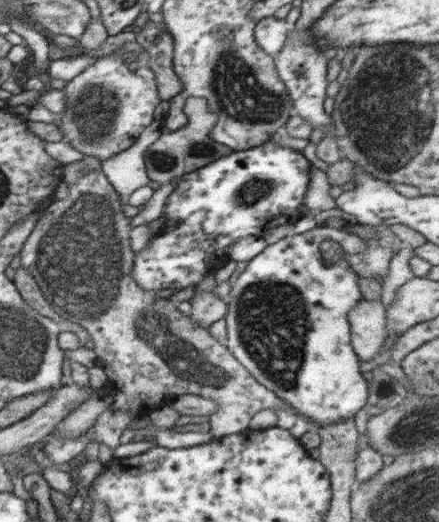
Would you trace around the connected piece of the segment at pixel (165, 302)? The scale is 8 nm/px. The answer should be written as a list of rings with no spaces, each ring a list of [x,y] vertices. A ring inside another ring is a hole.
[[[93,169],[93,171],[83,171],[83,175],[77,181],[77,183],[68,184],[69,192],[68,197],[64,201],[54,201],[49,206],[46,207],[44,214],[36,223],[32,234],[27,238],[24,243],[23,249],[20,251],[20,267],[26,269],[32,278],[37,281],[37,285],[45,299],[49,301],[50,305],[53,305],[60,316],[65,316],[66,319],[77,322],[79,325],[84,327],[89,333],[90,339],[94,342],[93,350],[97,355],[97,362],[108,376],[108,387],[114,391],[115,401],[112,402],[97,418],[94,425],[87,429],[82,435],[73,438],[65,438],[64,436],[52,436],[46,438],[46,446],[44,447],[45,455],[53,461],[54,463],[66,463],[70,459],[74,459],[76,455],[80,455],[82,451],[85,451],[86,445],[92,443],[92,441],[98,441],[100,444],[105,443],[108,447],[114,451],[116,447],[120,445],[120,436],[129,423],[134,419],[138,418],[138,408],[132,407],[130,405],[130,397],[133,395],[142,395],[142,403],[146,405],[156,405],[156,403],[162,403],[164,399],[173,400],[175,396],[184,394],[194,394],[200,397],[207,397],[208,399],[213,399],[217,403],[217,410],[210,415],[209,423],[211,424],[211,430],[216,439],[222,436],[229,436],[234,434],[244,433],[248,430],[248,423],[250,419],[254,417],[255,413],[262,411],[262,409],[277,409],[277,407],[283,407],[283,409],[292,410],[296,415],[296,421],[294,427],[291,427],[290,434],[294,438],[302,437],[302,434],[308,433],[308,431],[317,431],[318,425],[312,420],[308,420],[306,416],[299,414],[292,409],[290,404],[287,404],[281,397],[278,397],[273,391],[270,391],[267,387],[264,387],[258,380],[256,380],[250,373],[235,359],[235,357],[228,351],[225,344],[218,342],[216,338],[211,336],[208,329],[204,329],[193,322],[193,319],[189,318],[188,314],[184,314],[178,311],[178,303],[170,302],[169,299],[160,299],[157,292],[154,290],[144,290],[138,286],[132,278],[132,267],[134,267],[134,257],[135,253],[131,250],[130,245],[130,218],[126,217],[122,213],[121,195],[113,188],[113,185],[108,181],[108,178],[103,174],[101,170]]]

